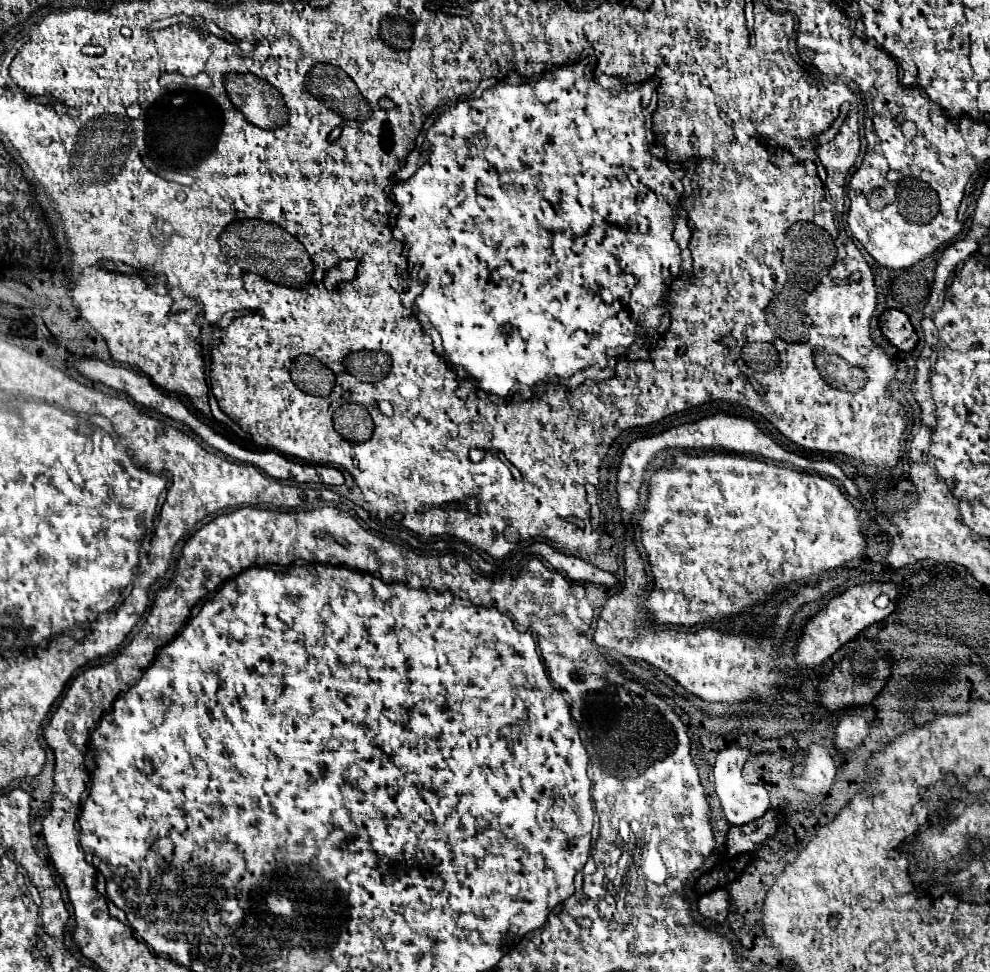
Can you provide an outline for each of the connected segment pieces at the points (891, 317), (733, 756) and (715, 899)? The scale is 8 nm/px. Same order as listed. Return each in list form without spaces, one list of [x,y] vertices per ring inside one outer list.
[[[888,309],[882,317],[880,317],[880,327],[882,333],[886,335],[886,339],[896,345],[900,351],[912,351],[918,343],[916,331],[908,319],[906,313],[898,311],[898,309]]]
[[[730,745],[718,753],[714,765],[714,789],[722,805],[722,813],[730,825],[744,825],[754,819],[760,819],[768,811],[768,791],[763,785],[750,784],[744,781],[742,769],[744,761],[748,759],[750,749],[739,745]]]
[[[714,889],[698,899],[698,911],[704,919],[710,919],[714,923],[726,921],[728,915],[728,891],[726,889]]]

